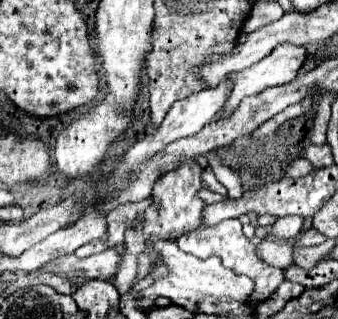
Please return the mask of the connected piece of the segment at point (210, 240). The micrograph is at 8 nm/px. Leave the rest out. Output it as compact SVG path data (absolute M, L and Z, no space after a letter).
M227 219L227 221L221 221L219 225L215 227L209 227L209 229L199 229L199 231L191 231L187 235L183 235L179 241L177 241L177 247L185 253L191 253L191 255L197 255L197 257L209 257L209 255L217 255L221 257L223 265L239 275L247 275L253 279L255 287L253 287L253 297L257 297L257 301L263 301L267 299L277 287L279 283L283 283L283 271L281 269L275 269L275 267L269 267L265 265L257 255L255 255L255 245L243 235L243 229L241 229L241 221L239 219Z

